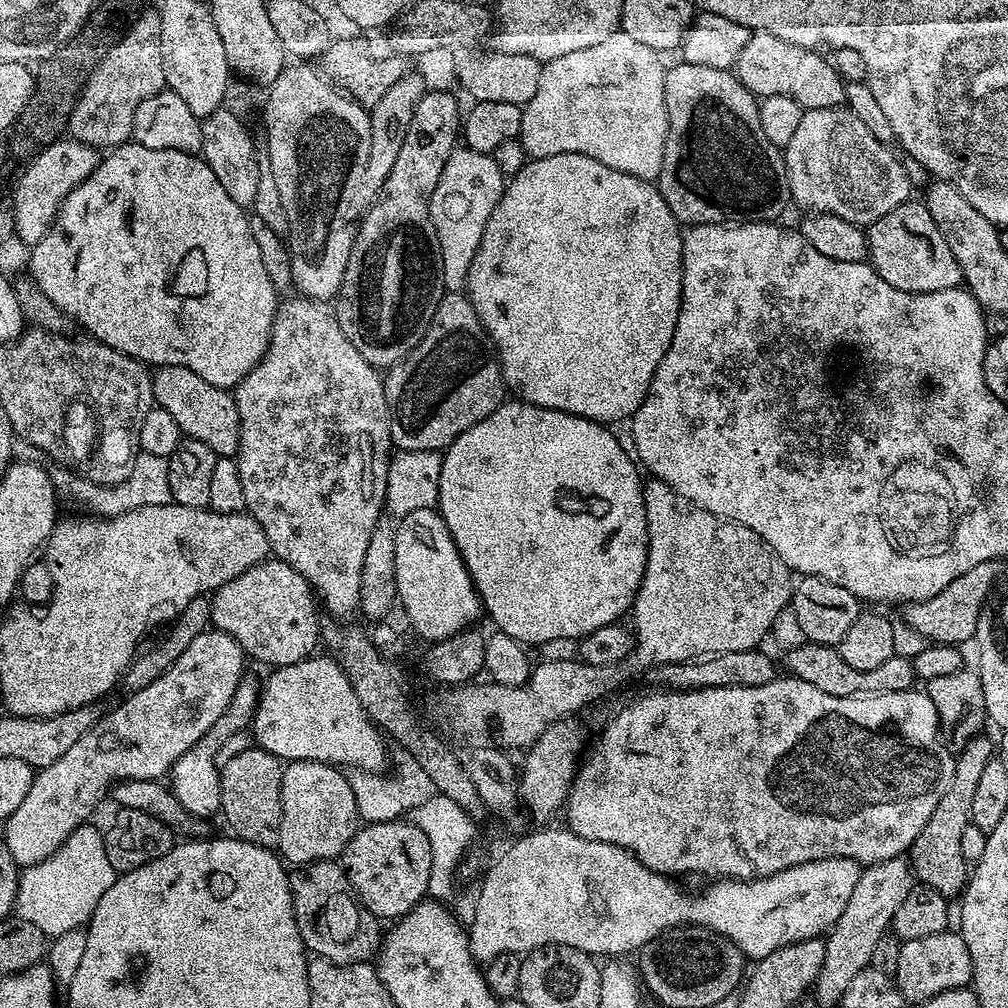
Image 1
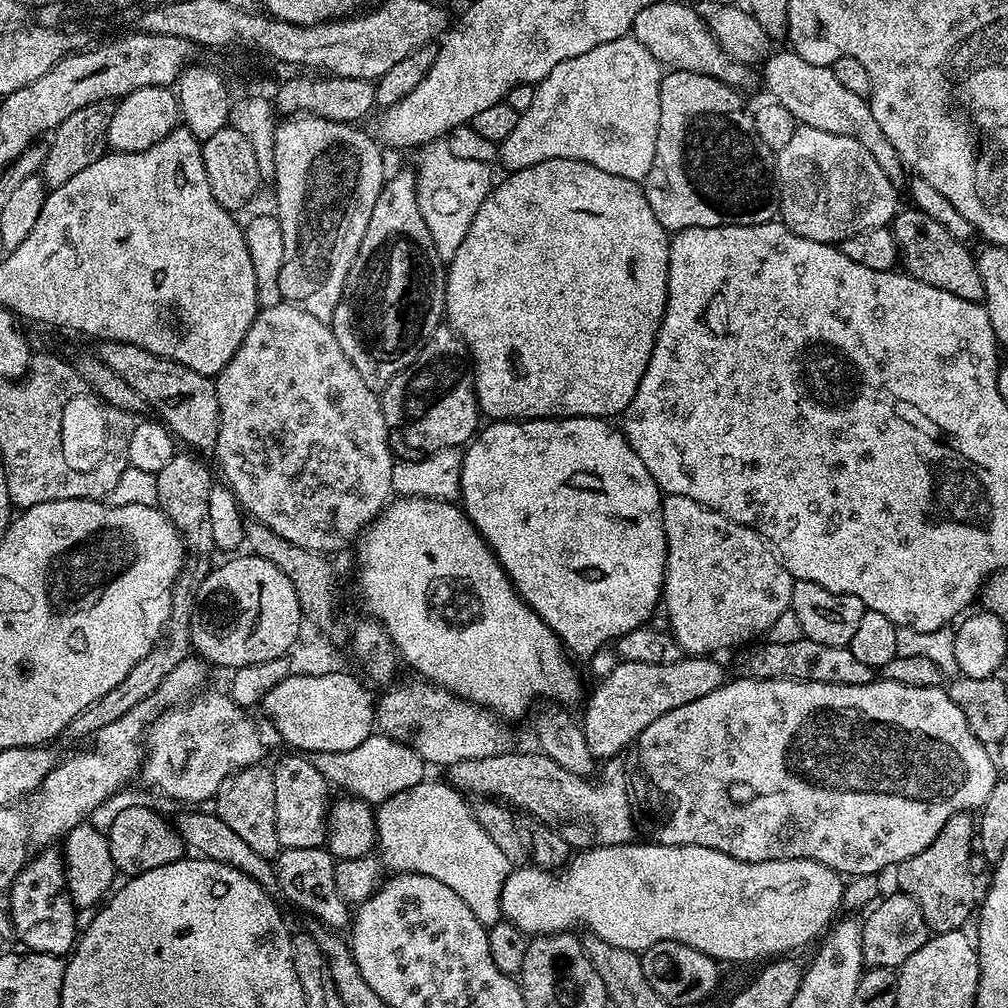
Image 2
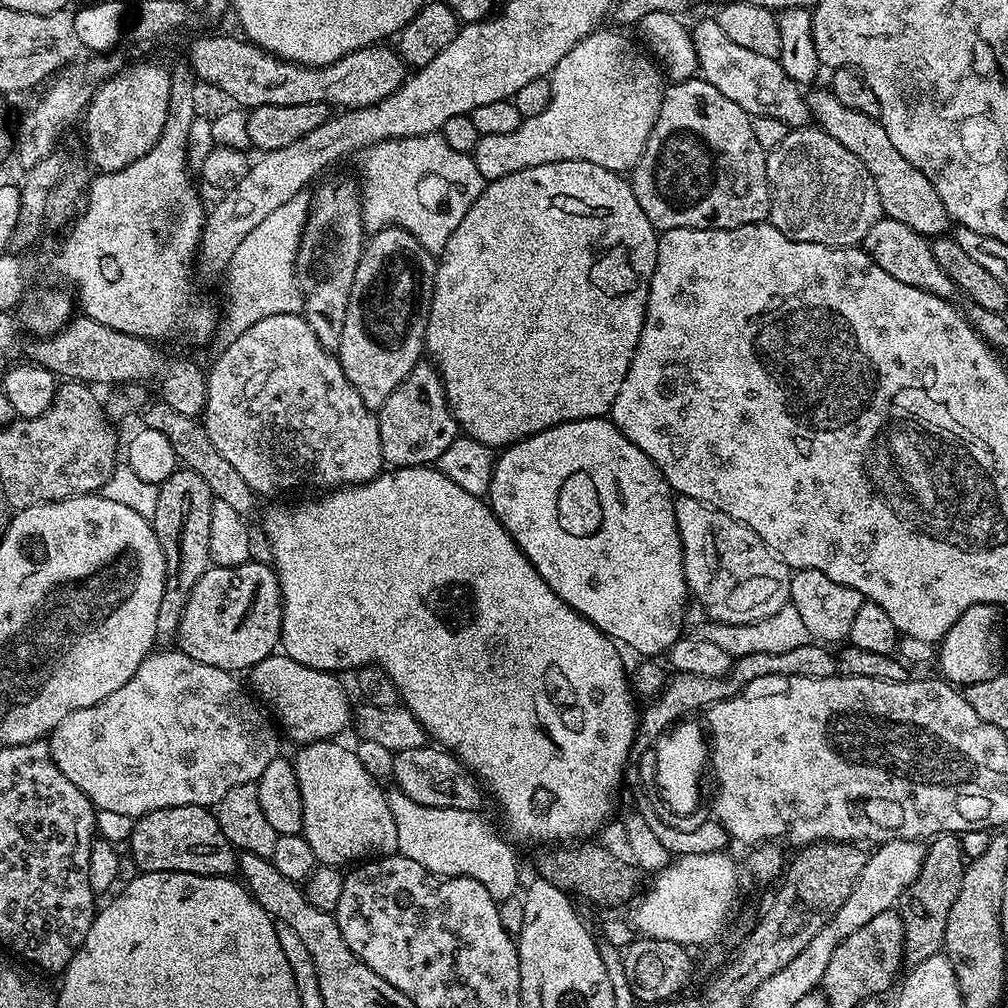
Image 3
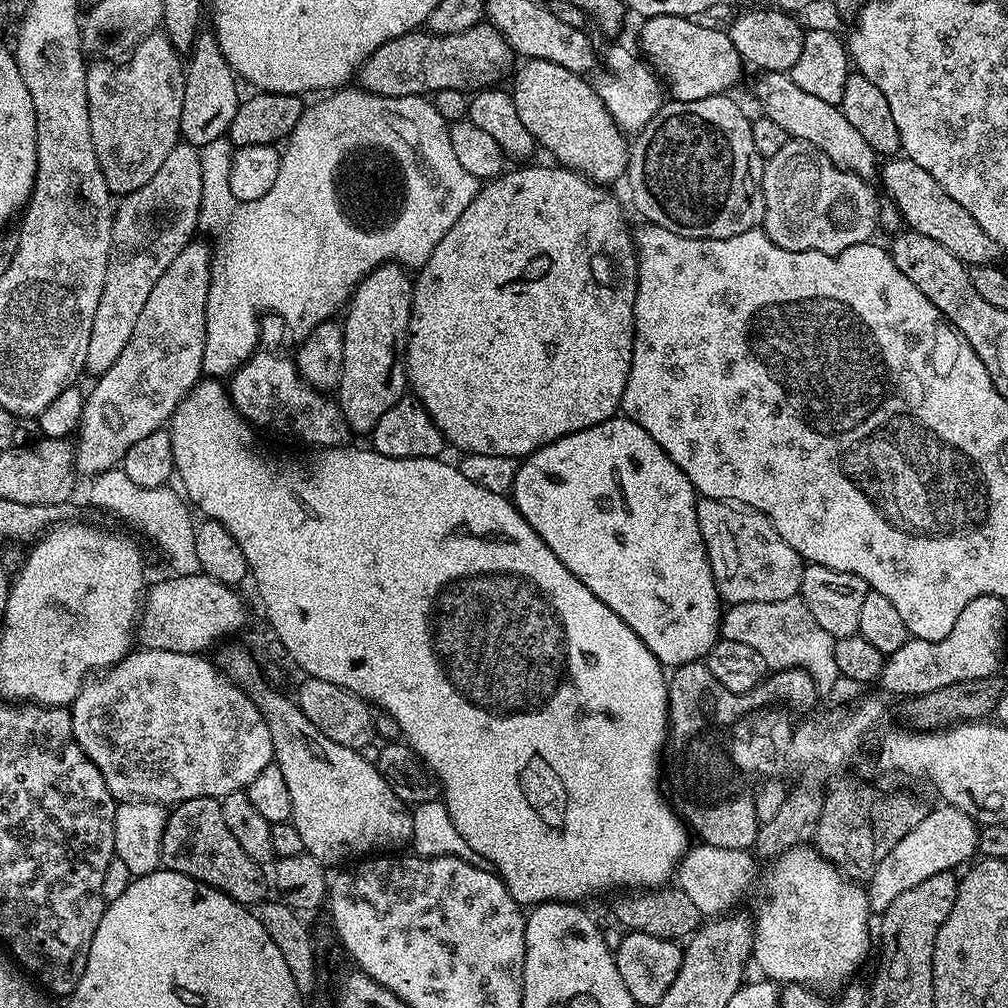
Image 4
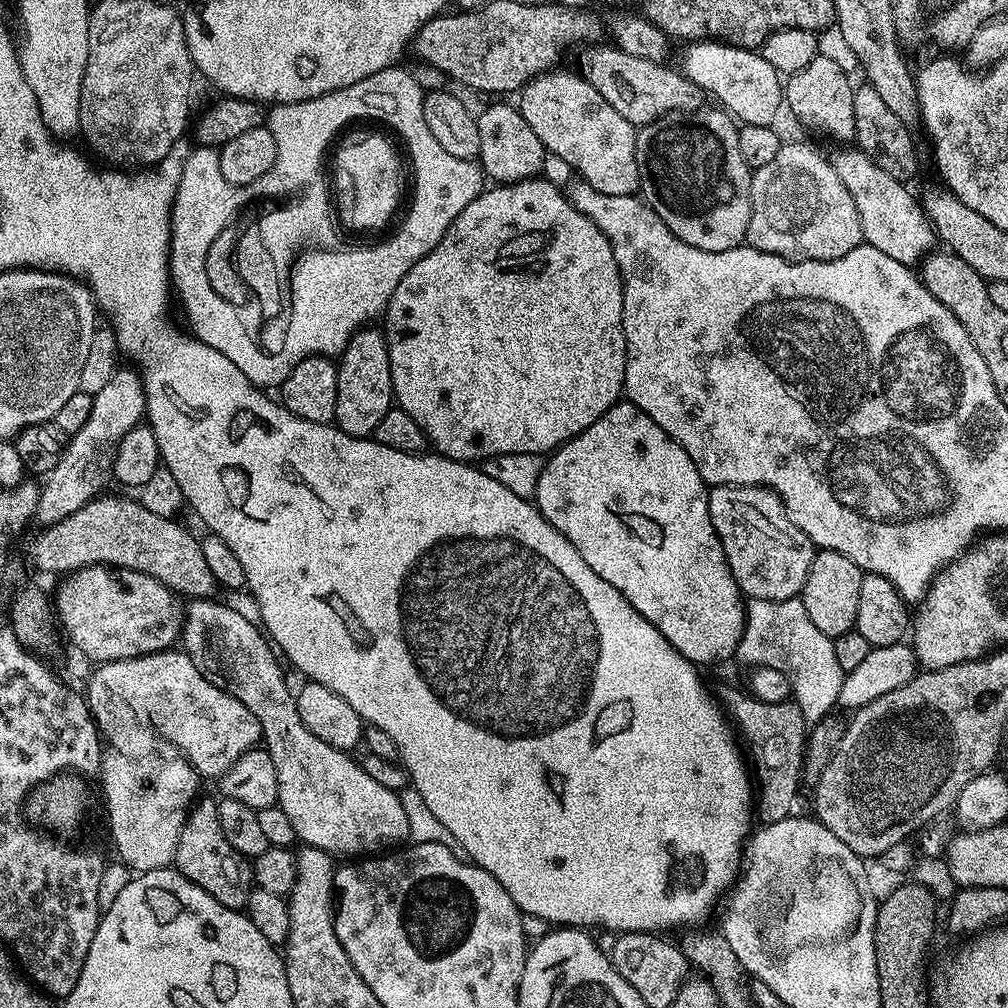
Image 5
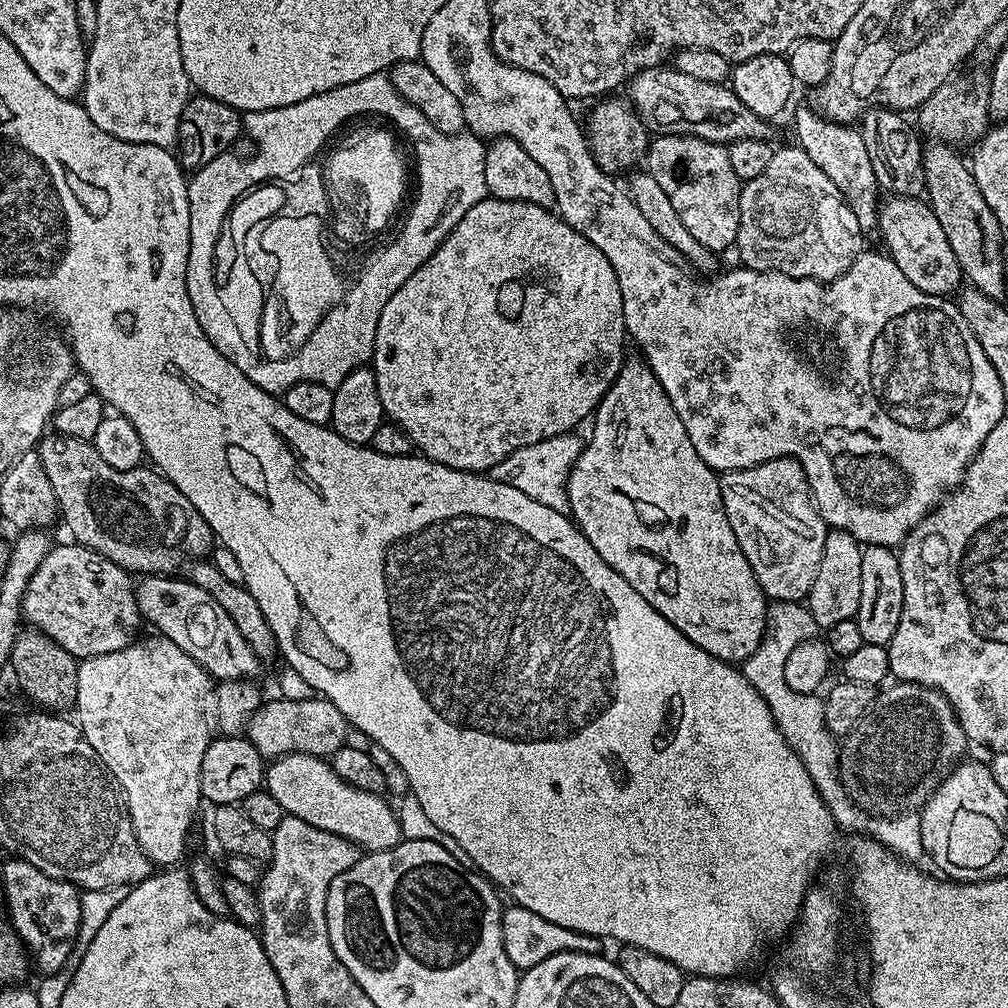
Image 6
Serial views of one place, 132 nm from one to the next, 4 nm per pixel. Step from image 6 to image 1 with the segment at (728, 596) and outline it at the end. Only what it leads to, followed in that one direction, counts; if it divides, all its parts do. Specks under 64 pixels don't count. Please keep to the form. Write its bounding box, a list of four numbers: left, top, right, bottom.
[439,398,648,646]

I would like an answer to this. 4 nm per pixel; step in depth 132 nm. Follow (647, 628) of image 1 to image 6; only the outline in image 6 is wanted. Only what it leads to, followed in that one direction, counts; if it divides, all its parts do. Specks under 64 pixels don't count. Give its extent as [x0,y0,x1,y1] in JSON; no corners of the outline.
[720,456,830,602]

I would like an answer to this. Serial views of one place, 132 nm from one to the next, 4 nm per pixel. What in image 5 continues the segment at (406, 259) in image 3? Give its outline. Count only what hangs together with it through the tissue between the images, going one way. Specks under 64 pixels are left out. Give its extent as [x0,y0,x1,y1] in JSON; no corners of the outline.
[336,326,394,437]

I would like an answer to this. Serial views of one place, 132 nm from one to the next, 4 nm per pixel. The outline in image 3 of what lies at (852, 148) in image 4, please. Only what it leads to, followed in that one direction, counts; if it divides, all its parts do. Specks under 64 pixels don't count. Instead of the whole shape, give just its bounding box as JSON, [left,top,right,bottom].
[690,18,810,130]

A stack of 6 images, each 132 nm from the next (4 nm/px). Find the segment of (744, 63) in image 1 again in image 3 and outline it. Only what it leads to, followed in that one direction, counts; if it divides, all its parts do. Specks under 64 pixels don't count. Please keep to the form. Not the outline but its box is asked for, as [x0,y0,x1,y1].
[806,87,926,229]

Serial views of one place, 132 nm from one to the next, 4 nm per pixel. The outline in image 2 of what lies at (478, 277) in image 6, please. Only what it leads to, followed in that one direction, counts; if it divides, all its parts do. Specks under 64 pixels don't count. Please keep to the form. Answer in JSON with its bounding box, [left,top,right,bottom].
[446,160,670,422]

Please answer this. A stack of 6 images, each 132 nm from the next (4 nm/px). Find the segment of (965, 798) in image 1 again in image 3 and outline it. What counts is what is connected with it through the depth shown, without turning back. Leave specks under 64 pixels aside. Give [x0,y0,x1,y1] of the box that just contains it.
[898,834,966,965]

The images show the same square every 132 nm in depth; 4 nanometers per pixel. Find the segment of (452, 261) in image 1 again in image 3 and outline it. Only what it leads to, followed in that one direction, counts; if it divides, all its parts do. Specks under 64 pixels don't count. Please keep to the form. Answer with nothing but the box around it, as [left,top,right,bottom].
[359,134,486,254]

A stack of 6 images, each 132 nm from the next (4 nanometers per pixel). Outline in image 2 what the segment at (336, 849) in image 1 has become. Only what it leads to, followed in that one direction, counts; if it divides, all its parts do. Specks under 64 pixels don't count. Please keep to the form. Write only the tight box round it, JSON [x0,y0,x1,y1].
[271,755,330,848]

